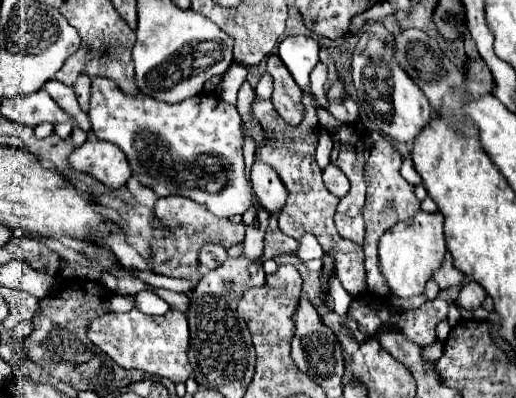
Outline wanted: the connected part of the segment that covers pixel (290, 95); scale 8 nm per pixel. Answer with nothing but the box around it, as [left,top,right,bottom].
[267,55,303,125]

